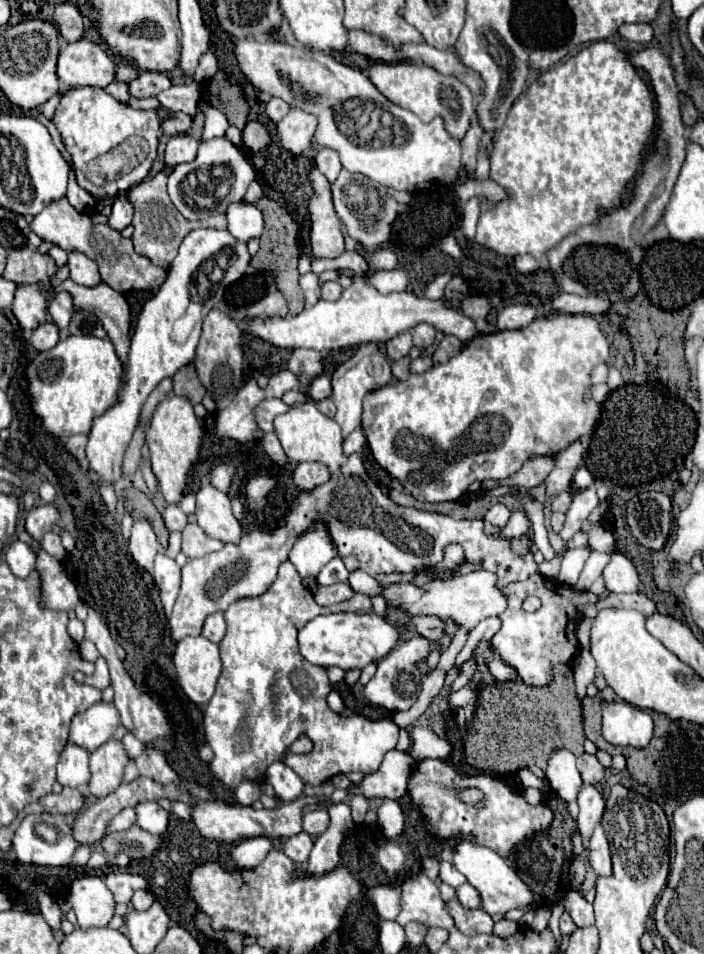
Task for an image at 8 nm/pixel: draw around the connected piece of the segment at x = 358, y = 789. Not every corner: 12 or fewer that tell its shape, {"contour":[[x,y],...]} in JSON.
{"contour":[[388,751],[378,771],[352,783],[348,795],[394,799],[406,793],[408,753]]}

